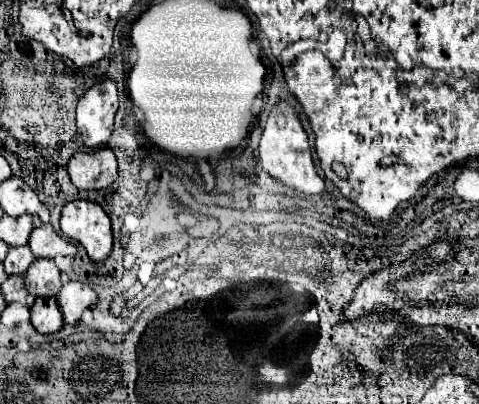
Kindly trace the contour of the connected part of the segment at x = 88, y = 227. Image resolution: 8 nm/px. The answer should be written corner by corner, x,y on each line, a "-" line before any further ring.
70,201
60,217
62,233
78,241
94,263
102,263
112,253
112,223
106,211
94,201

